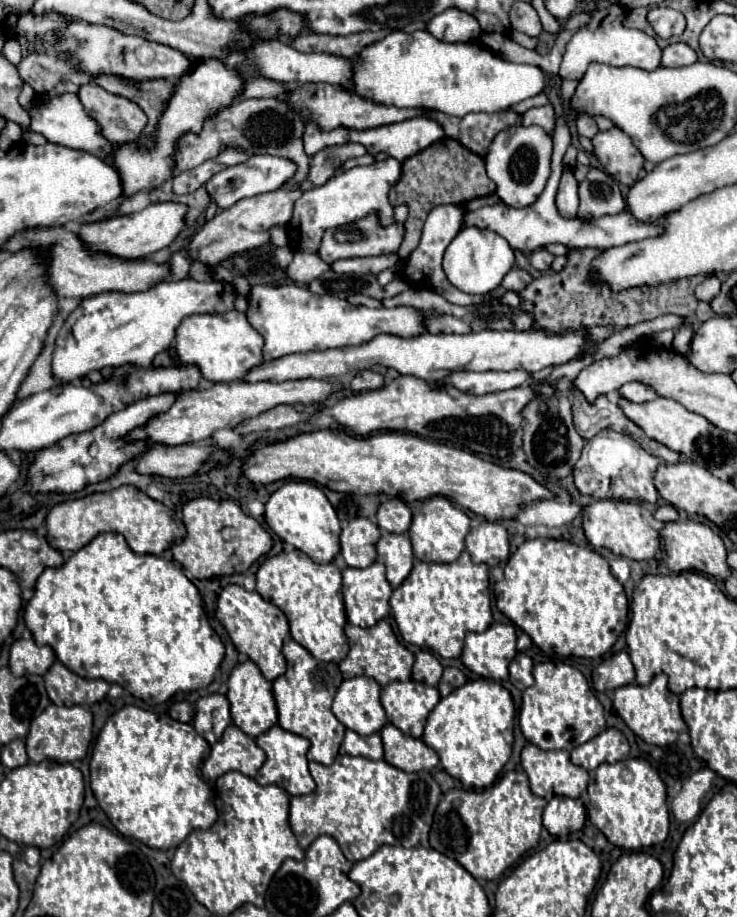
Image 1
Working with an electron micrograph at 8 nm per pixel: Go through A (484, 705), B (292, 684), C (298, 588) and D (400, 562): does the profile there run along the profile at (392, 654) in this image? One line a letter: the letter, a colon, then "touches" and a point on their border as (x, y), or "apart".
A: apart
B: touches (341, 671)
C: touches (348, 642)
D: apart

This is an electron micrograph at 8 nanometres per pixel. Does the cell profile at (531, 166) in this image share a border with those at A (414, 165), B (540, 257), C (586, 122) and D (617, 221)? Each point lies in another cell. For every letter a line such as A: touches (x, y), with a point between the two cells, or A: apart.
A: touches (487, 174)
B: apart
C: apart
D: touches (545, 182)

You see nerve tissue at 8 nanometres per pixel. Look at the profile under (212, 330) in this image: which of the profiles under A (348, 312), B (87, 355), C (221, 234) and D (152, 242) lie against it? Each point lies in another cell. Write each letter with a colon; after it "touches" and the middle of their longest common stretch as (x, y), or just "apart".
A: touches (257, 333)
B: touches (186, 317)
C: apart
D: apart

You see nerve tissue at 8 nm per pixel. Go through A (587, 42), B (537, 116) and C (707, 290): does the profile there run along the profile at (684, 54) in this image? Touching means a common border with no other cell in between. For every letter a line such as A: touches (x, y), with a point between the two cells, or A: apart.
A: touches (660, 57)
B: apart
C: apart

